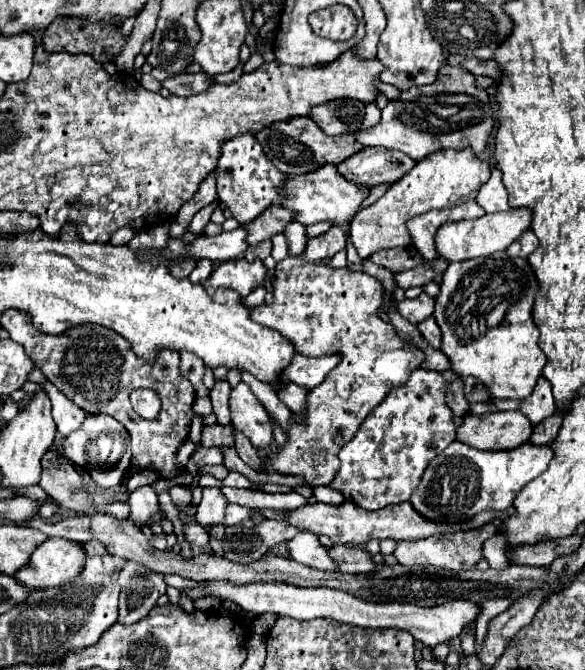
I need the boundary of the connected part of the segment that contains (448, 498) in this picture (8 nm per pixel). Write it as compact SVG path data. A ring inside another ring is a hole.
M452 442L446 450L442 450L424 470L420 484L410 496L412 508L432 520L444 524L458 524L474 518L484 510L504 512L512 506L520 488L540 476L550 464L554 452L550 446L532 446L522 444L516 450L472 450L460 442Z

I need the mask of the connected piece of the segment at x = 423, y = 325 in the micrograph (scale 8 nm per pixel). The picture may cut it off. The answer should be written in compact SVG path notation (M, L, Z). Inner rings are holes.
M432 316L426 318L424 322L420 322L420 324L418 324L418 330L420 330L420 334L428 340L430 346L434 346L434 348L440 346L440 328L436 326L436 320L434 320Z

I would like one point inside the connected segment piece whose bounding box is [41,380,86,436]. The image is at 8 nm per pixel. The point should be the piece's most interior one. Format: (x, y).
(68, 417)

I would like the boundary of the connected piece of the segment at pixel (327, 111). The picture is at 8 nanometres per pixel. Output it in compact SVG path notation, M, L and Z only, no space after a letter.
M348 98L330 100L326 104L314 106L310 110L310 118L316 122L320 130L324 130L330 136L342 134L342 132L356 132L362 128L364 118L364 104Z

